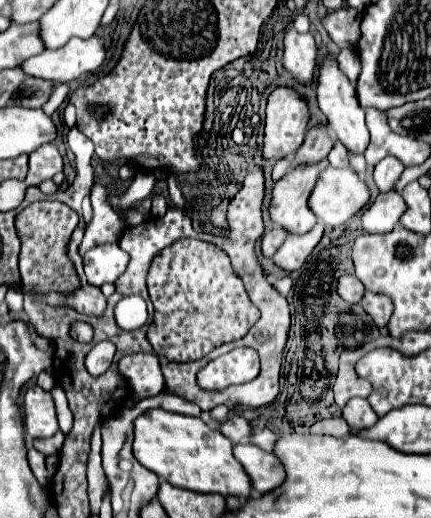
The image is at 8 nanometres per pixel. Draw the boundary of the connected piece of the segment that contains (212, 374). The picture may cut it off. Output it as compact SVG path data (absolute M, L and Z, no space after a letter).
M235 348L201 368L197 374L197 384L203 390L223 390L227 386L255 380L259 370L259 358L253 348Z

